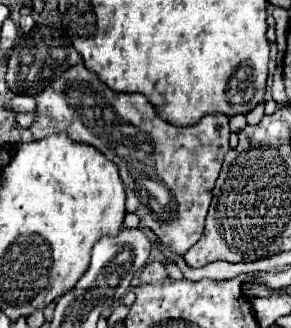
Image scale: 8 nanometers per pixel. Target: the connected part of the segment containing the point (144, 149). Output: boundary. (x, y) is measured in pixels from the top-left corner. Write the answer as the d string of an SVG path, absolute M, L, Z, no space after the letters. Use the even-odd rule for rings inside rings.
M78 63L78 65L70 67L66 73L58 75L50 87L46 87L44 91L40 91L36 95L36 117L28 129L32 131L32 137L36 141L44 139L48 135L58 135L64 131L72 141L92 145L102 155L106 155L106 159L116 163L120 169L120 179L126 187L126 211L136 213L140 217L140 227L148 227L150 231L154 231L154 235L166 247L172 247L172 251L184 255L200 239L200 235L204 231L204 219L206 219L206 213L208 213L208 207L212 201L212 189L218 179L222 159L224 159L226 151L230 149L228 147L230 129L228 129L226 115L206 115L206 117L202 117L202 121L198 125L192 125L192 127L170 125L158 117L156 109L150 105L150 101L144 95L116 93L108 85L104 85L96 73L88 71L84 67L84 63ZM150 175L156 175L172 193L172 199L176 205L174 205L174 211L170 211L168 215L156 215L156 211L152 211L152 205L140 203L140 197L146 197L146 199L150 197L148 189L144 185L144 181Z

